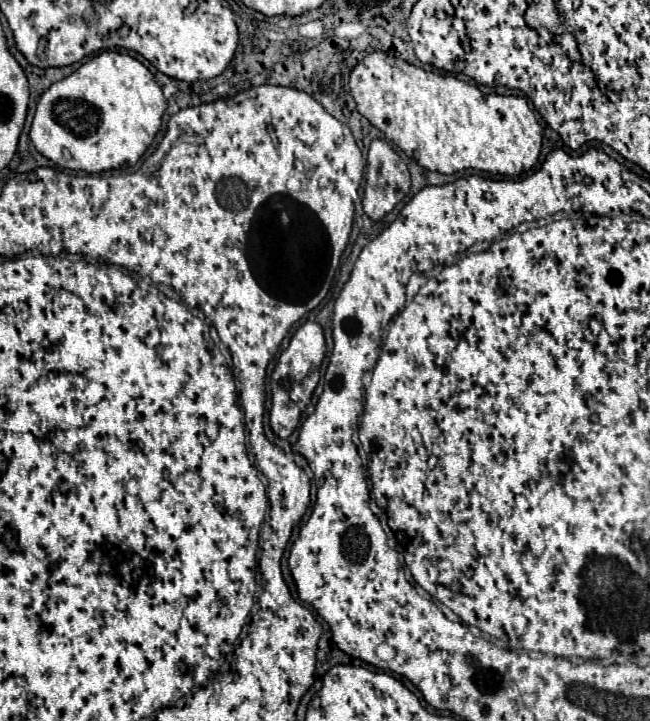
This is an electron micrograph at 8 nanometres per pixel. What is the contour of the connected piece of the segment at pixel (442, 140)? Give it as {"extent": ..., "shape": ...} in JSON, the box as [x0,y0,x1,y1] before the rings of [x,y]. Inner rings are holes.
{"extent":[349,52,543,176],"shape":[[[371,52],[369,56],[365,56],[351,72],[351,78],[349,78],[349,94],[353,96],[353,100],[357,102],[357,110],[375,126],[379,128],[391,142],[395,142],[409,158],[417,160],[419,166],[423,166],[425,170],[431,170],[431,172],[441,172],[441,174],[455,174],[455,172],[461,172],[461,170],[483,170],[483,172],[491,172],[491,174],[503,174],[503,176],[519,176],[527,170],[531,170],[535,164],[537,164],[537,158],[541,154],[541,142],[543,142],[543,130],[533,114],[533,110],[529,108],[527,100],[525,98],[519,98],[519,96],[501,96],[501,94],[483,94],[477,86],[469,84],[469,82],[463,82],[455,76],[449,76],[449,74],[435,74],[431,70],[423,70],[419,66],[413,66],[405,60],[399,60],[399,58],[393,58],[389,56],[387,52]]]}

